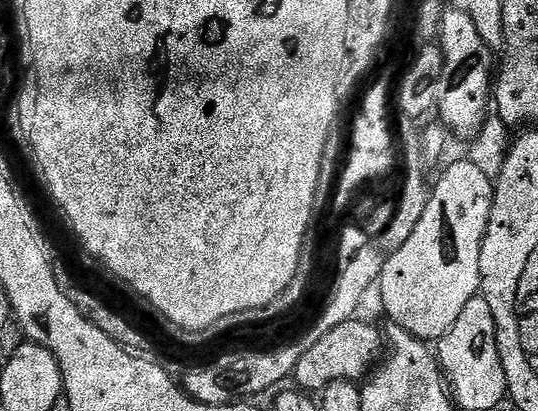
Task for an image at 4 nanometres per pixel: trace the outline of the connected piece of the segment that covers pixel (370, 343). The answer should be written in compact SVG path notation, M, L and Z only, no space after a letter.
M355 318L336 326L336 330L328 330L328 334L318 339L294 367L292 380L293 383L299 384L295 384L299 389L310 394L321 393L322 389L327 388L332 382L341 380L358 382L369 377L372 369L379 363L383 352L383 333L377 332L372 325L365 324L362 318Z

